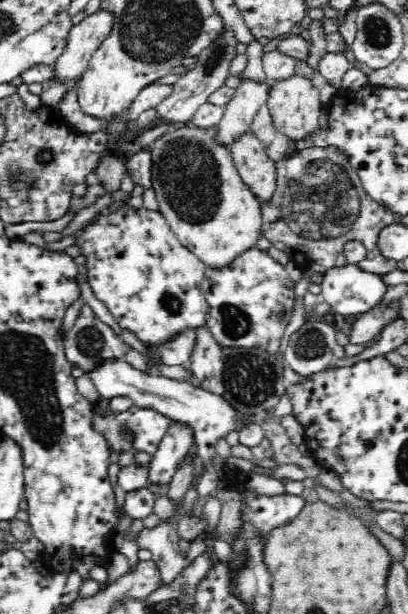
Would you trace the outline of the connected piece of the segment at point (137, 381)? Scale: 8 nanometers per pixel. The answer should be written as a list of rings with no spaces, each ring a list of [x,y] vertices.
[[[119,356],[104,359],[100,364],[97,364],[96,368],[85,374],[95,384],[95,388],[103,399],[112,399],[118,396],[130,397],[134,405],[139,408],[151,408],[178,422],[186,421],[197,436],[196,454],[199,455],[201,464],[203,464],[199,474],[197,474],[197,480],[209,468],[213,468],[213,460],[217,455],[215,446],[218,440],[236,430],[234,425],[238,422],[237,418],[240,414],[235,413],[235,410],[223,397],[205,391],[201,386],[194,387],[189,382],[179,382],[179,380],[171,380],[165,376],[146,376],[143,372],[135,370],[131,364],[124,362]]]

